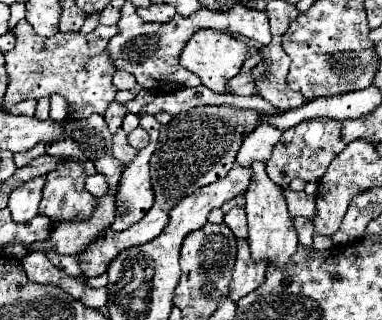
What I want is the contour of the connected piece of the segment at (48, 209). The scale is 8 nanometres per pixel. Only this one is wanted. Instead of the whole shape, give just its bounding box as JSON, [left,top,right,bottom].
[39,160,95,222]

